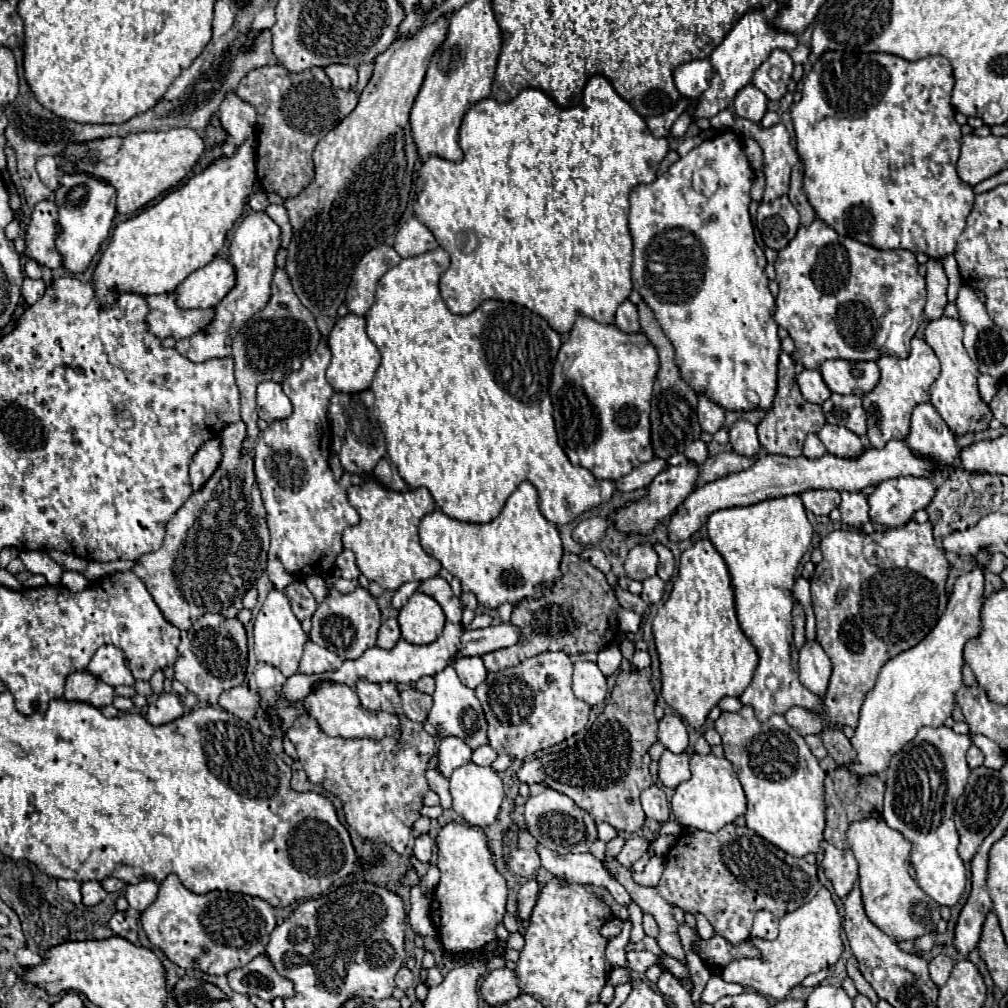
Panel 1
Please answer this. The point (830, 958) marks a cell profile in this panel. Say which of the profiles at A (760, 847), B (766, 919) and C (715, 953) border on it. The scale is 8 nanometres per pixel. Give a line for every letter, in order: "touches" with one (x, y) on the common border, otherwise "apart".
A: touches (803, 904)
B: touches (768, 939)
C: touches (745, 957)

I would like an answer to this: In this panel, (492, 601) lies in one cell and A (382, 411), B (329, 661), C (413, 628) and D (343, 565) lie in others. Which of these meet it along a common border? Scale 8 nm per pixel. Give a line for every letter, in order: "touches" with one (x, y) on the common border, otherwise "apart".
A: touches (503, 508)
B: apart
C: apart
D: apart

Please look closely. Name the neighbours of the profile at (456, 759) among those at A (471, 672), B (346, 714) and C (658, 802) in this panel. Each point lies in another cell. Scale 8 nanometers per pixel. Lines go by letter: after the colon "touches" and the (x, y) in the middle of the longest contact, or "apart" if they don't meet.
A: apart
B: apart
C: apart

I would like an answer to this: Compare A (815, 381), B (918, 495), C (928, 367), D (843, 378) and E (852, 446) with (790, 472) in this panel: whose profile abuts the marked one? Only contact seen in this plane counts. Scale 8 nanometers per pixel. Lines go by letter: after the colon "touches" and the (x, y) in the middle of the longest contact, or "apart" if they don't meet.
A: apart
B: touches (904, 475)
C: touches (886, 443)
D: apart
E: touches (846, 457)

